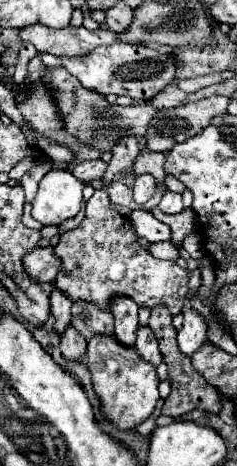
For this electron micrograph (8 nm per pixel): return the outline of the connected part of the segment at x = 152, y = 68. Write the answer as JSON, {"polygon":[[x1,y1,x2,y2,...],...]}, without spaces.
{"polygon":[[111,44,111,46,101,46,89,52,87,56,81,58,69,58,69,60,59,60,47,52,37,54,45,66,65,66,69,74,73,74,85,88,97,90,101,94,127,94,133,100,149,102,153,96,157,96,167,84,175,80,175,74,179,72,181,64,177,64,175,54,161,56,157,50,143,46,143,44]]}

